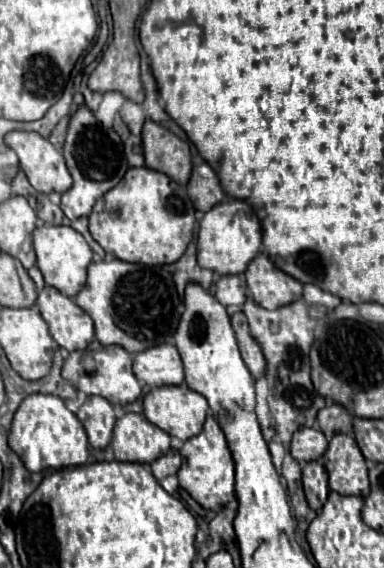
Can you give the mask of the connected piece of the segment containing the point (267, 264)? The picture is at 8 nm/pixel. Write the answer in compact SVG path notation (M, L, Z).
M258 254L250 262L246 270L246 282L256 304L268 310L292 304L302 296L304 288L302 282L278 270L266 254Z

